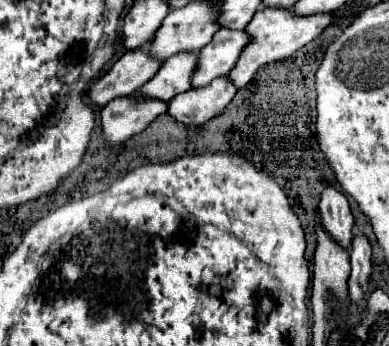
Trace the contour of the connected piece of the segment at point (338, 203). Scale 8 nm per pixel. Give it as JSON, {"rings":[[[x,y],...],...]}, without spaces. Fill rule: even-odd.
{"rings":[[[327,187],[319,203],[319,215],[321,227],[325,227],[329,237],[343,249],[349,249],[353,241],[353,215],[345,195],[333,187]]]}

